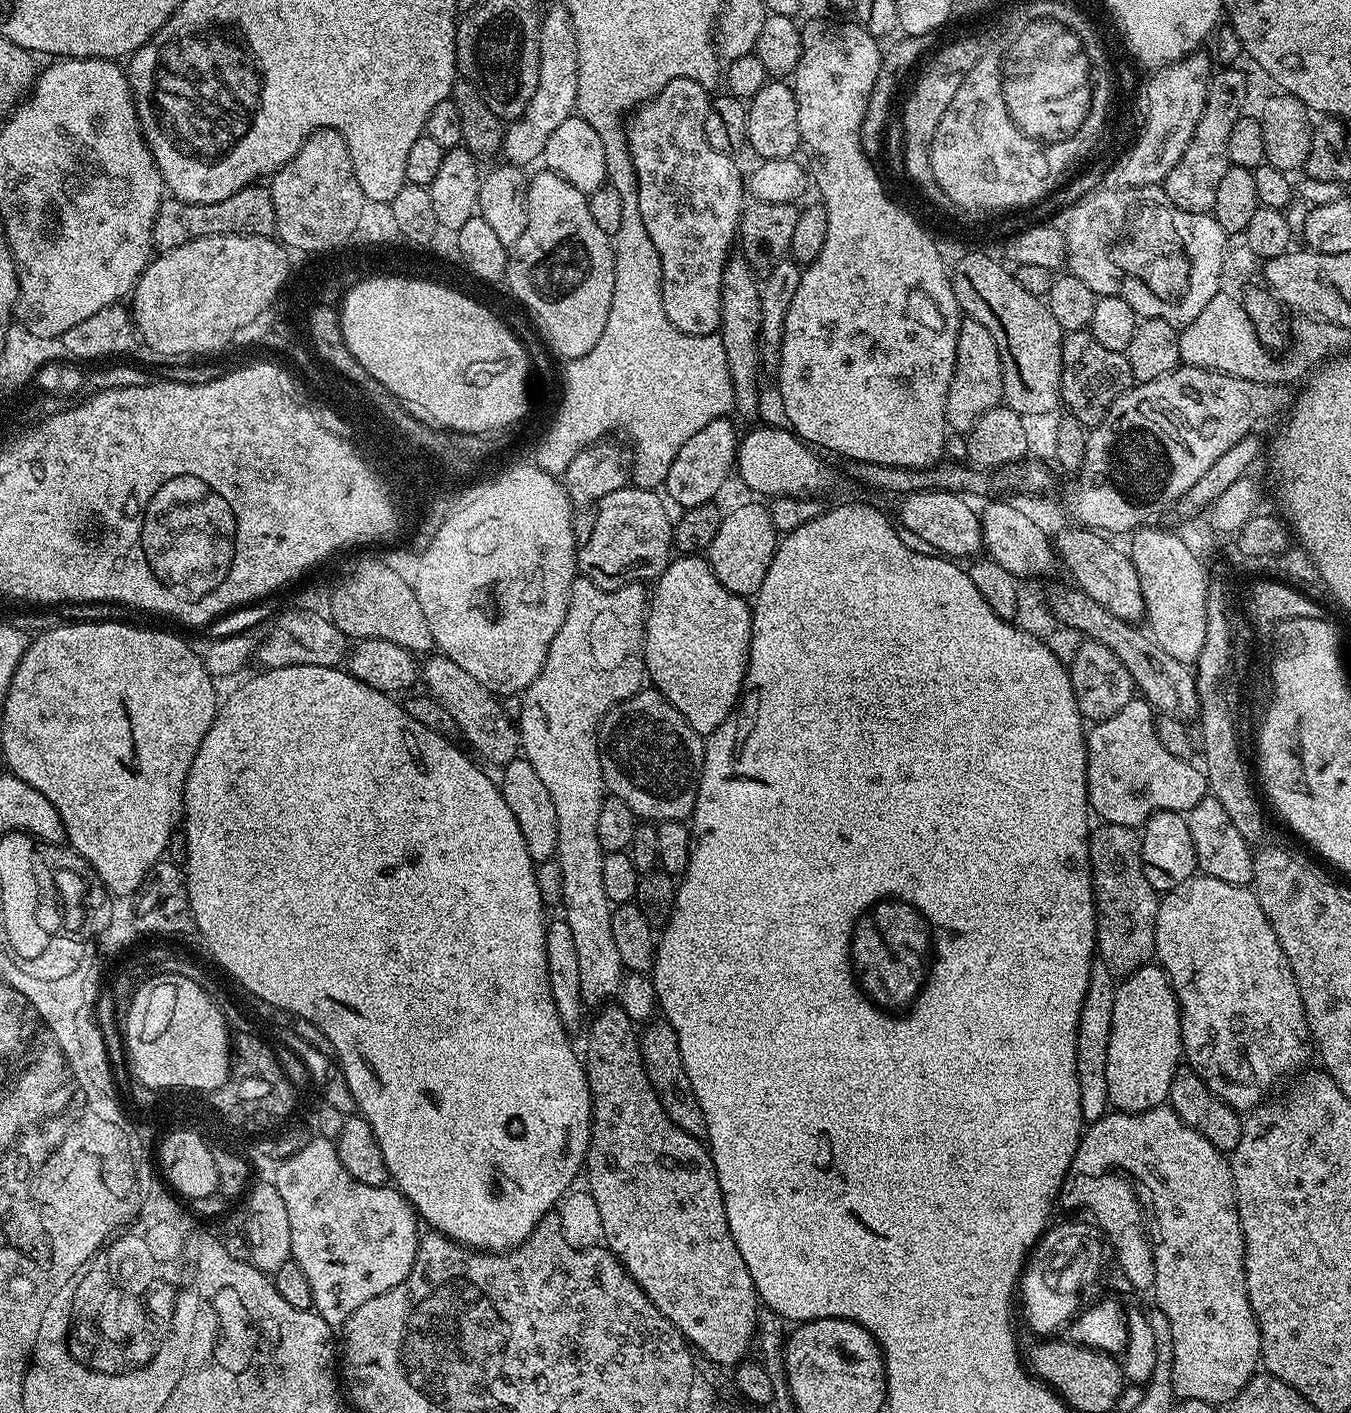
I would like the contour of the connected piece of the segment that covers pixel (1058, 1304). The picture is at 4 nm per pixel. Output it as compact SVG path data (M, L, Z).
M1090 1226L1051 1227L1029 1253L1021 1275L1020 1298L1024 1300L1028 1324L1038 1336L1050 1336L1058 1328L1064 1328L1079 1313L1084 1298L1093 1292L1100 1278L1104 1244L1099 1231Z

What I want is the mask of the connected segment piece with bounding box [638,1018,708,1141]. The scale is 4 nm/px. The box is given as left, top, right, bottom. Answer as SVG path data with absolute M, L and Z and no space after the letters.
M653 1018L643 1025L639 1033L640 1053L646 1074L674 1126L686 1130L695 1140L703 1141L708 1135L706 1114L702 1114L702 1106L698 1106L698 1098L694 1098L694 1090L690 1086L690 1078L686 1078L686 1070L682 1066L682 1050L678 1050L678 1034L674 1026L670 1026L663 1018Z

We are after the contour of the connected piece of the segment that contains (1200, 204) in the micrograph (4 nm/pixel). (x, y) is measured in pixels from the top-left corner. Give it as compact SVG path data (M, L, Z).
M1236 66L1221 67L1213 75L1208 84L1208 97L1202 110L1202 118L1198 118L1198 126L1182 158L1178 158L1178 162L1174 162L1174 170L1166 174L1162 187L1170 202L1178 206L1178 210L1211 213L1214 197L1218 194L1218 185L1230 167L1227 152L1230 130L1242 115L1240 99L1248 92L1248 80L1239 70Z

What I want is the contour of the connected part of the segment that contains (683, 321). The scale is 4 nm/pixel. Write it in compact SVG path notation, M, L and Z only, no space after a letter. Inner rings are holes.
M678 78L631 113L632 121L626 131L626 143L640 185L642 220L662 262L662 302L666 318L687 336L710 336L721 331L723 270L733 255L740 215L746 207L745 173L740 173L729 153L714 150L714 146L706 142L709 103L709 89L690 78Z

